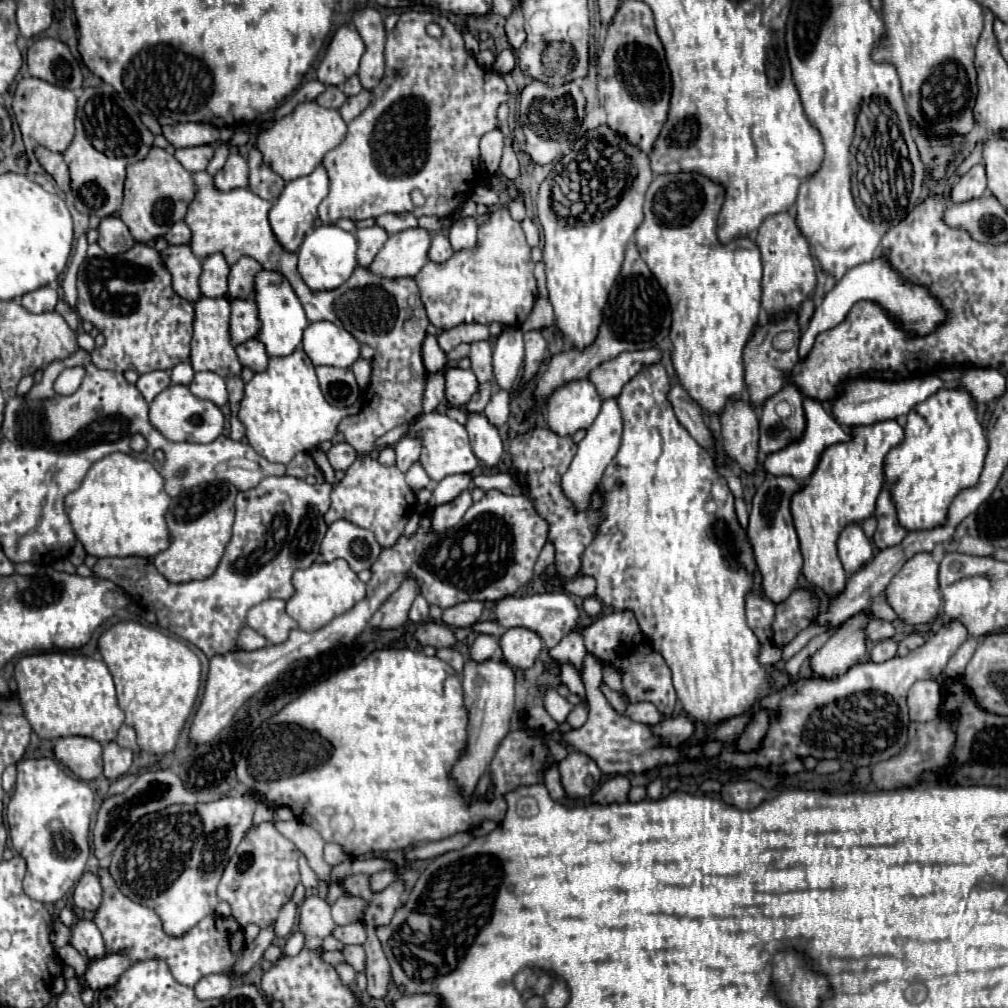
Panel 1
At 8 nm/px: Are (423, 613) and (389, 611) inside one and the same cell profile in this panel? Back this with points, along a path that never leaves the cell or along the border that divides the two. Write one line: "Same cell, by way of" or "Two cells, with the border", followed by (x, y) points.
Two cells, with the border (408, 620), (411, 605), (420, 594)

